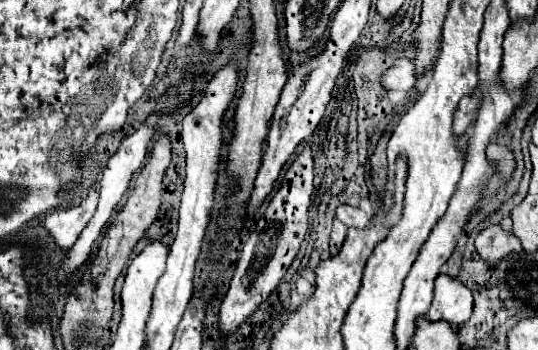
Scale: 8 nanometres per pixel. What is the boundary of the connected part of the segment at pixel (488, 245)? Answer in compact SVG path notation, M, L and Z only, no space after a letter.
M490 225L476 237L476 251L488 265L500 263L504 257L512 253L522 253L522 245L514 235L508 235L502 231L500 225Z

